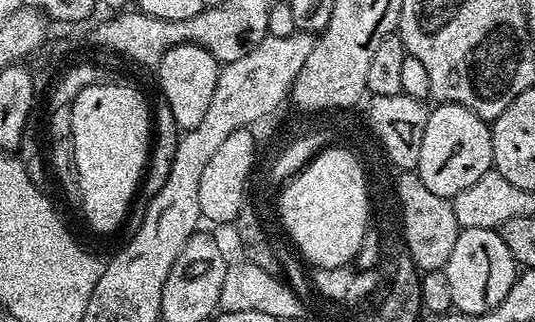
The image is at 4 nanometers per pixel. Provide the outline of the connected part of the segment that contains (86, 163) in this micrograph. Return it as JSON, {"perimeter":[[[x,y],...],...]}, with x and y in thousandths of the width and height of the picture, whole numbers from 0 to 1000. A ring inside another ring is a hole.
{"perimeter":[[[222,258],[159,270],[129,332],[153,661],[179,720],[213,724],[226,705],[277,522],[284,472],[282,329],[273,329],[262,280]]]}

